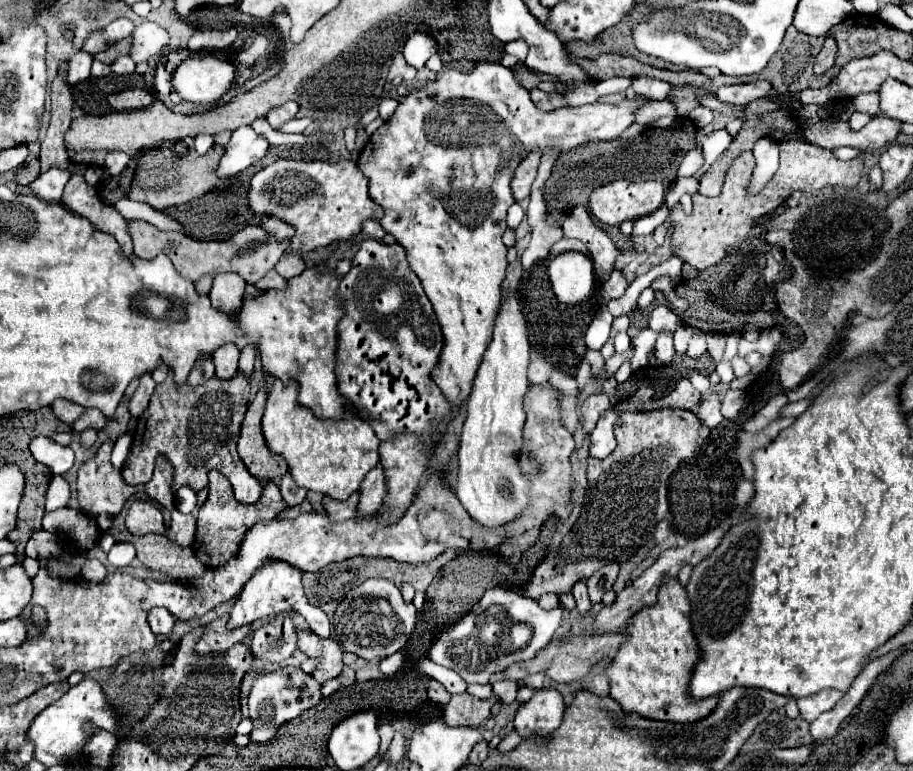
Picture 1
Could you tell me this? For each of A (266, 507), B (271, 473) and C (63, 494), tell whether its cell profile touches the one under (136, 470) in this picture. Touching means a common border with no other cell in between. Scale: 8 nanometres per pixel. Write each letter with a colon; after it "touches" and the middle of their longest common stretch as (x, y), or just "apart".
A: touches (233, 486)
B: touches (237, 450)
C: apart

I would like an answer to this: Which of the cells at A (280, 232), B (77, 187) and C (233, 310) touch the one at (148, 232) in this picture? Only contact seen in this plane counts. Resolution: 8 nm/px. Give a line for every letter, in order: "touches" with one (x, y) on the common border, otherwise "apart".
A: touches (272, 235)
B: touches (130, 237)
C: touches (232, 272)

